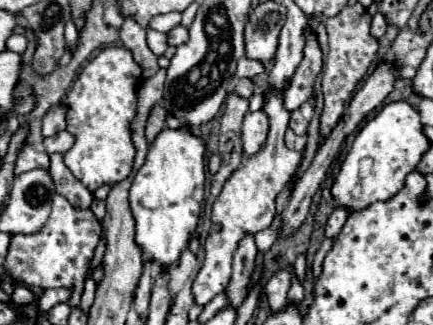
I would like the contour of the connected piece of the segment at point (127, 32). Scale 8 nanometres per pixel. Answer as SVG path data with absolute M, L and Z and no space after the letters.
M127 17L127 21L121 27L123 45L133 53L135 61L143 69L143 79L149 79L149 77L153 77L159 71L159 65L157 65L157 57L147 47L145 33L147 31L139 23L135 23L131 17Z

